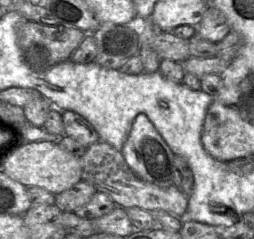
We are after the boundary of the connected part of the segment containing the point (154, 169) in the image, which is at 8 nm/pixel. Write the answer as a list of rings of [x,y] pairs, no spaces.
[[[145,114],[135,117],[121,153],[142,179],[160,187],[174,185],[174,153]]]

